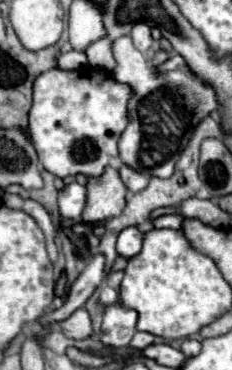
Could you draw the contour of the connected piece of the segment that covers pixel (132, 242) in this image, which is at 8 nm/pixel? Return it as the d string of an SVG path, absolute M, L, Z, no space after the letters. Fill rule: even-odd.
M127 227L119 233L119 239L117 239L117 251L121 257L129 259L129 257L135 257L139 251L141 251L141 243L143 243L143 235L137 227Z

